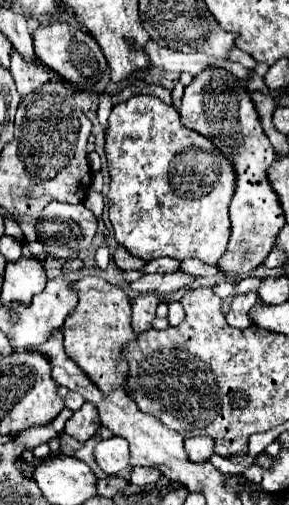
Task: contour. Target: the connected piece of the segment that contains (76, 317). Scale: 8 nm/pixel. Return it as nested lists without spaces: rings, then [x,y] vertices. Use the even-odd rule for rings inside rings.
[[[83,277],[75,281],[79,291],[79,303],[71,313],[71,319],[63,323],[65,351],[67,355],[91,377],[103,393],[113,391],[115,387],[123,389],[123,379],[127,377],[127,363],[119,359],[119,347],[125,347],[135,339],[131,329],[131,303],[123,289],[107,283],[101,277]]]

